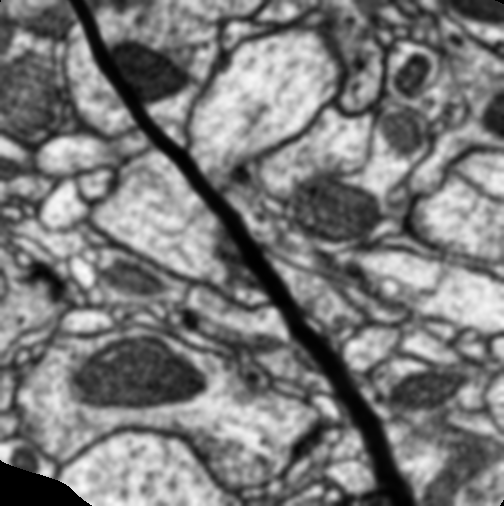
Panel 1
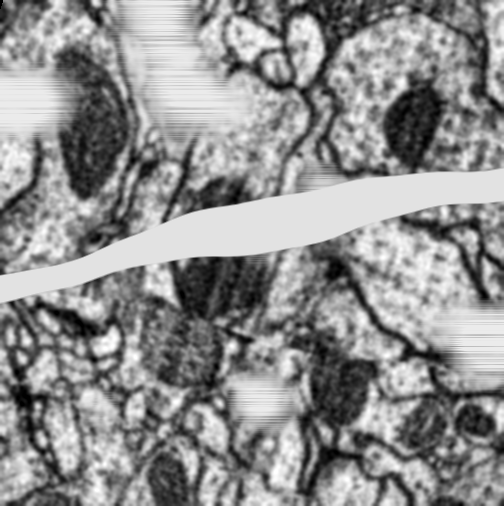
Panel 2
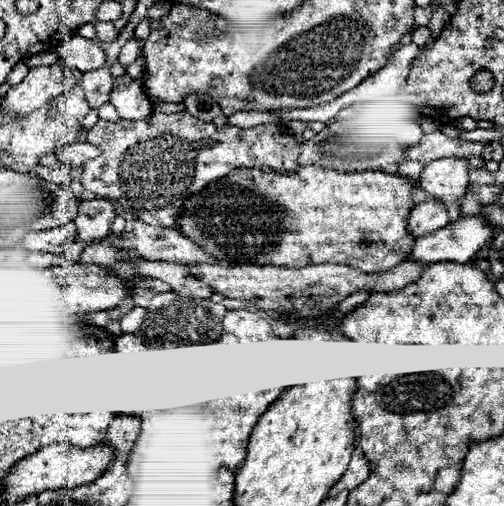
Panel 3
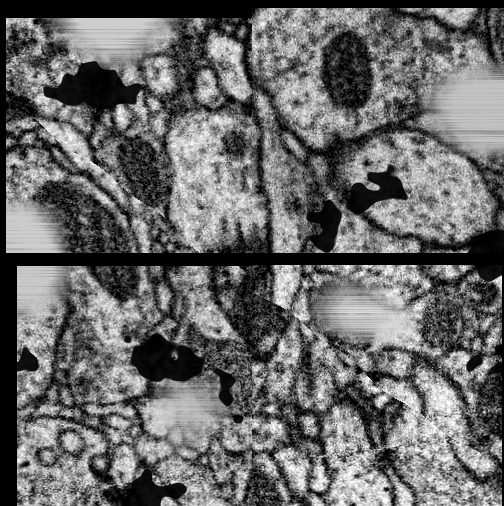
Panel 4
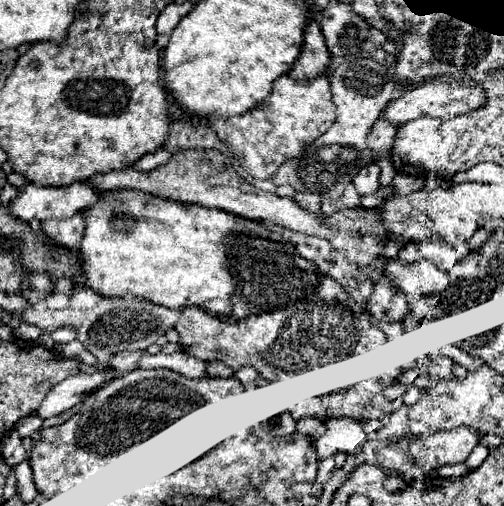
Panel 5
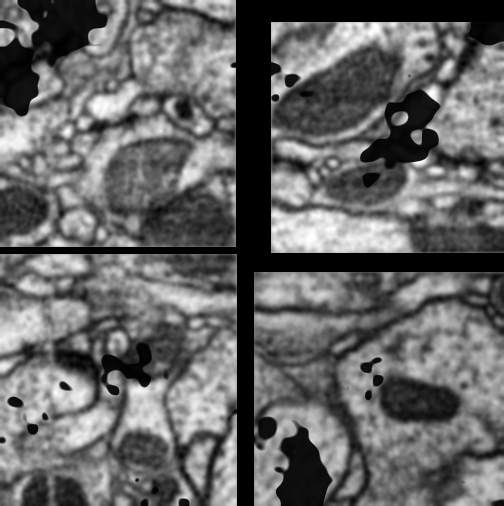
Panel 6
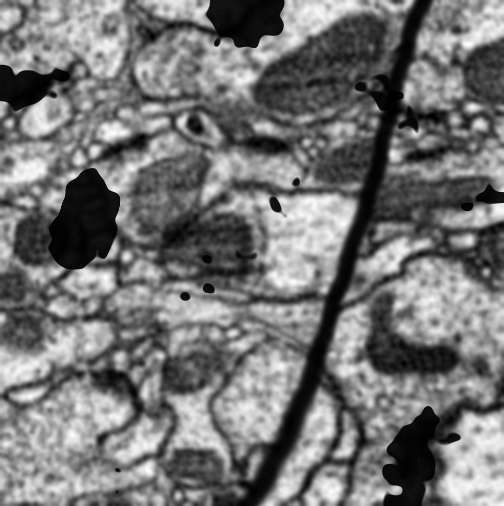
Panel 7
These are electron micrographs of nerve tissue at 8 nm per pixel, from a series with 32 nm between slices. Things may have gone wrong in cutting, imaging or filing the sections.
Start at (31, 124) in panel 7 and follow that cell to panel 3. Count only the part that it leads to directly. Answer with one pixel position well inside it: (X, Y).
(43, 84)

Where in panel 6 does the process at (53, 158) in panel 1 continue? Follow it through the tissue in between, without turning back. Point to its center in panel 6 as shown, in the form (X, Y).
(409, 298)

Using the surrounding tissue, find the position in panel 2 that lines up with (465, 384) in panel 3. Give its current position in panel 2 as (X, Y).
(422, 75)

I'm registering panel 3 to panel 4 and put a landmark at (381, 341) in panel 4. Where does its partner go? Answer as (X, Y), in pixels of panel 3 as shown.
(149, 416)

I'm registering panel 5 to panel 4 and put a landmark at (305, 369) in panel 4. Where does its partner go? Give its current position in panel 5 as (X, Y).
(336, 237)

